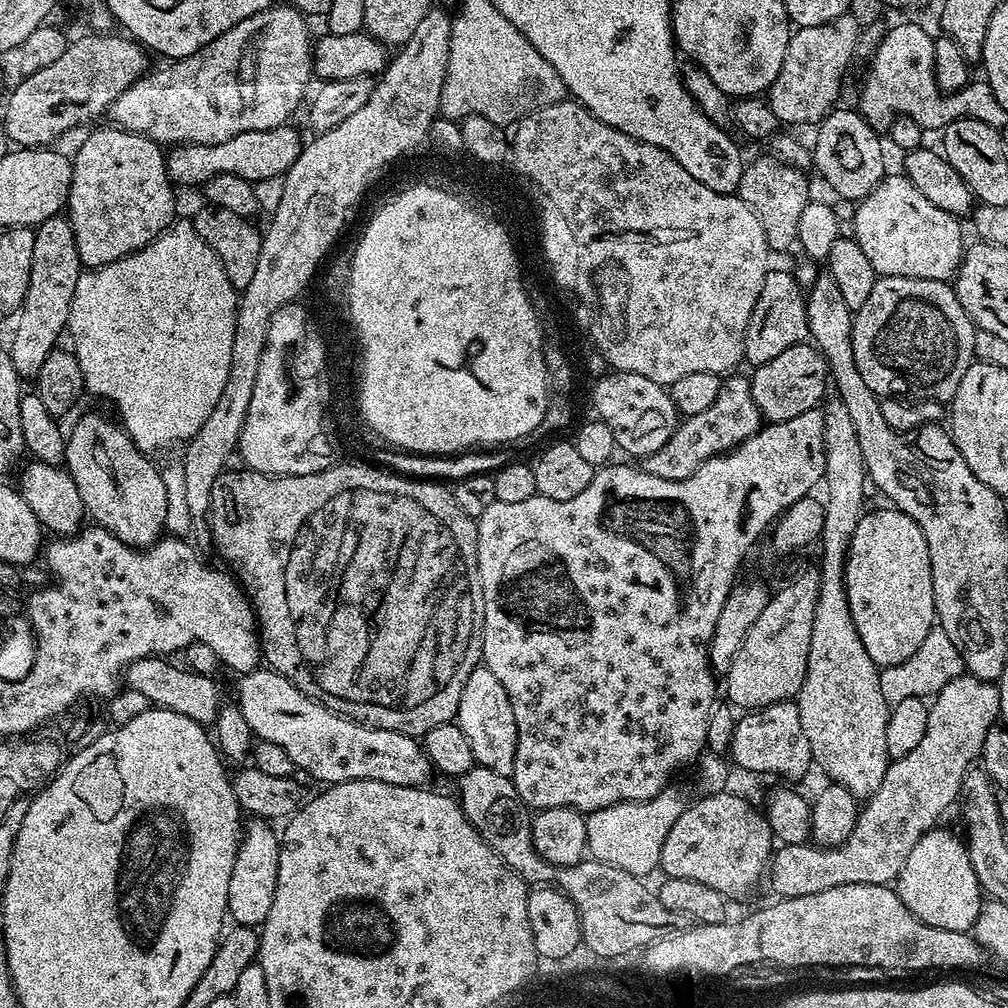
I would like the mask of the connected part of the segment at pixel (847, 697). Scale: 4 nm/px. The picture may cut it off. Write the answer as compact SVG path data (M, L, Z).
M838 398L823 401L824 418L824 453L826 466L822 477L823 487L828 487L828 500L823 501L824 521L818 547L820 547L820 585L816 588L816 605L814 606L814 630L810 630L810 658L806 666L806 678L800 687L799 696L794 702L798 706L798 714L802 718L802 730L810 741L810 750L815 767L821 768L828 775L827 779L834 784L846 786L850 794L858 802L867 802L882 786L882 778L886 778L886 770L890 763L886 750L886 722L890 707L882 698L879 685L881 669L866 654L866 646L862 646L862 638L858 638L858 630L852 621L848 599L846 598L846 582L844 567L850 550L850 542L854 538L854 530L858 530L860 517L866 511L864 505L864 484L866 473L862 446L858 446L858 434L854 430L854 421L846 406Z

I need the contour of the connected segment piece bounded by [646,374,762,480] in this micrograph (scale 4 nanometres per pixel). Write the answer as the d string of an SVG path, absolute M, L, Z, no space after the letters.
M732 374L720 385L718 398L710 410L702 414L687 417L677 427L676 432L654 455L647 457L646 470L658 478L667 480L685 480L702 463L711 456L723 456L725 452L736 448L746 438L750 438L762 427L762 417L752 397L752 386L747 375Z

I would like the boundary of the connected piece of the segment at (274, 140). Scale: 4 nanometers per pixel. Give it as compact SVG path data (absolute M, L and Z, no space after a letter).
M279 124L270 130L250 130L226 142L217 144L177 144L167 153L168 177L173 185L196 184L203 186L208 179L217 174L234 174L253 182L262 178L283 176L294 166L302 147L302 139L288 124Z

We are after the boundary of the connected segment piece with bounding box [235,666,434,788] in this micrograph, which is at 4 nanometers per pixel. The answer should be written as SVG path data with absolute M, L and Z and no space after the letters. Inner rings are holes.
M267 666L243 673L239 680L235 703L242 710L242 718L246 718L253 737L282 746L293 765L321 780L321 785L377 780L394 786L418 788L429 783L434 765L417 737L372 728L333 712L295 688L281 672L273 672Z

